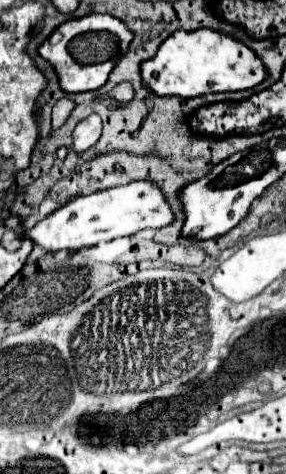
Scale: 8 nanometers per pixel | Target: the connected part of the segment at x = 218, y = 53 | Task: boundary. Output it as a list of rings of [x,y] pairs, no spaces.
[[[212,29],[178,31],[170,35],[156,51],[156,55],[142,63],[142,83],[156,95],[198,97],[220,91],[252,89],[266,79],[262,61],[242,43]]]

